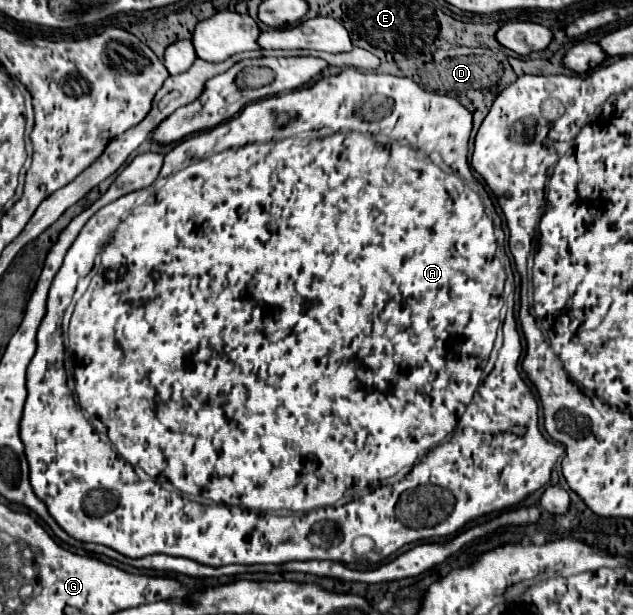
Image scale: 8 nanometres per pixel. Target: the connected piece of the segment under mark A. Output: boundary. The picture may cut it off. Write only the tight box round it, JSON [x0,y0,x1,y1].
[20,68,564,566]

